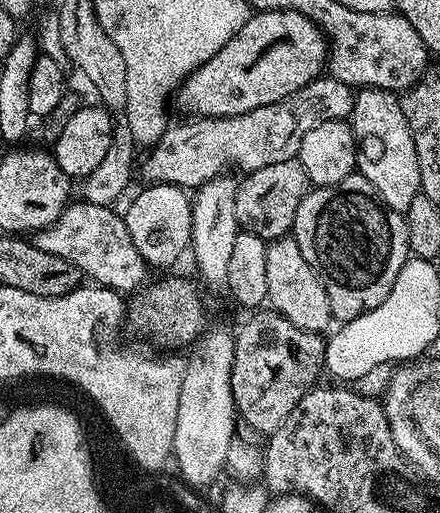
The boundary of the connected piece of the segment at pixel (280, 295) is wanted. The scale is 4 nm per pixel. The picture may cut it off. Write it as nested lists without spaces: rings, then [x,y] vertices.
[[[277,237],[269,240],[266,244],[266,264],[268,265],[266,298],[269,306],[274,306],[271,308],[277,314],[305,331],[329,332],[330,323],[332,324],[330,291],[323,276],[316,270],[315,264],[302,251],[297,238]]]

